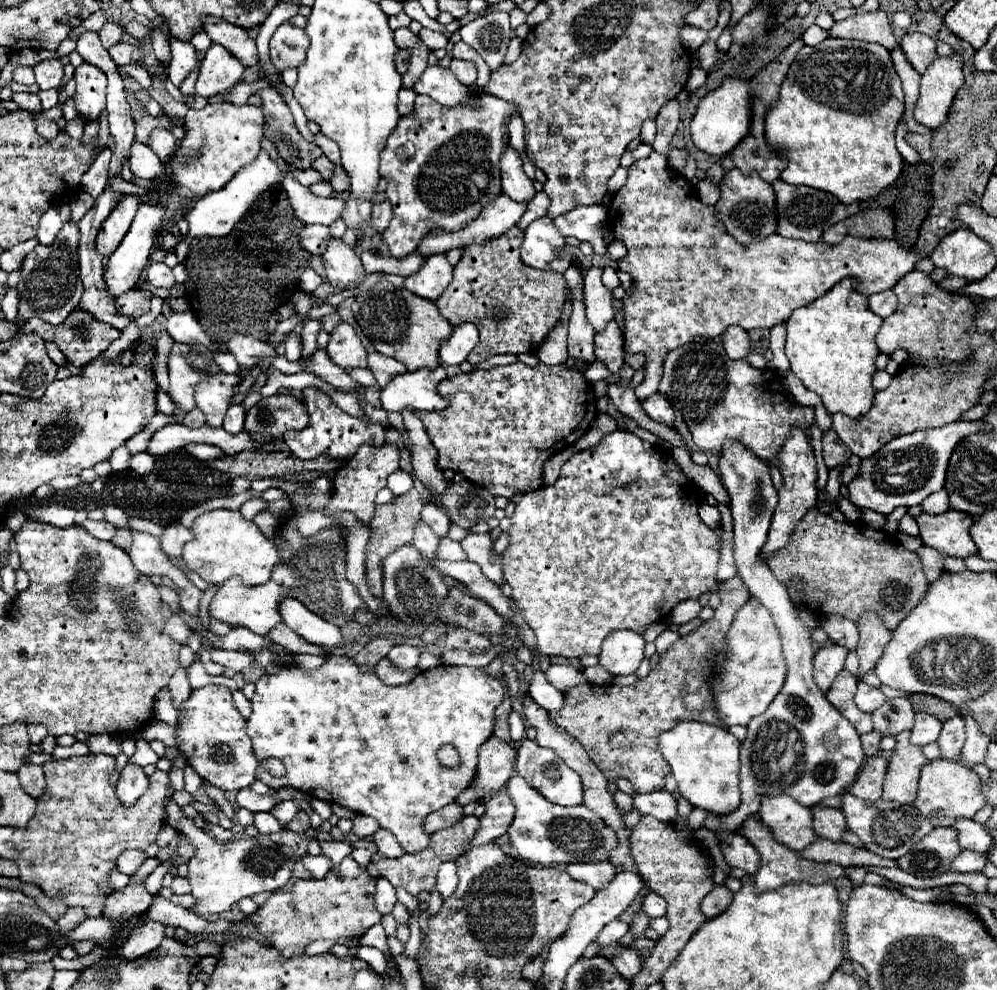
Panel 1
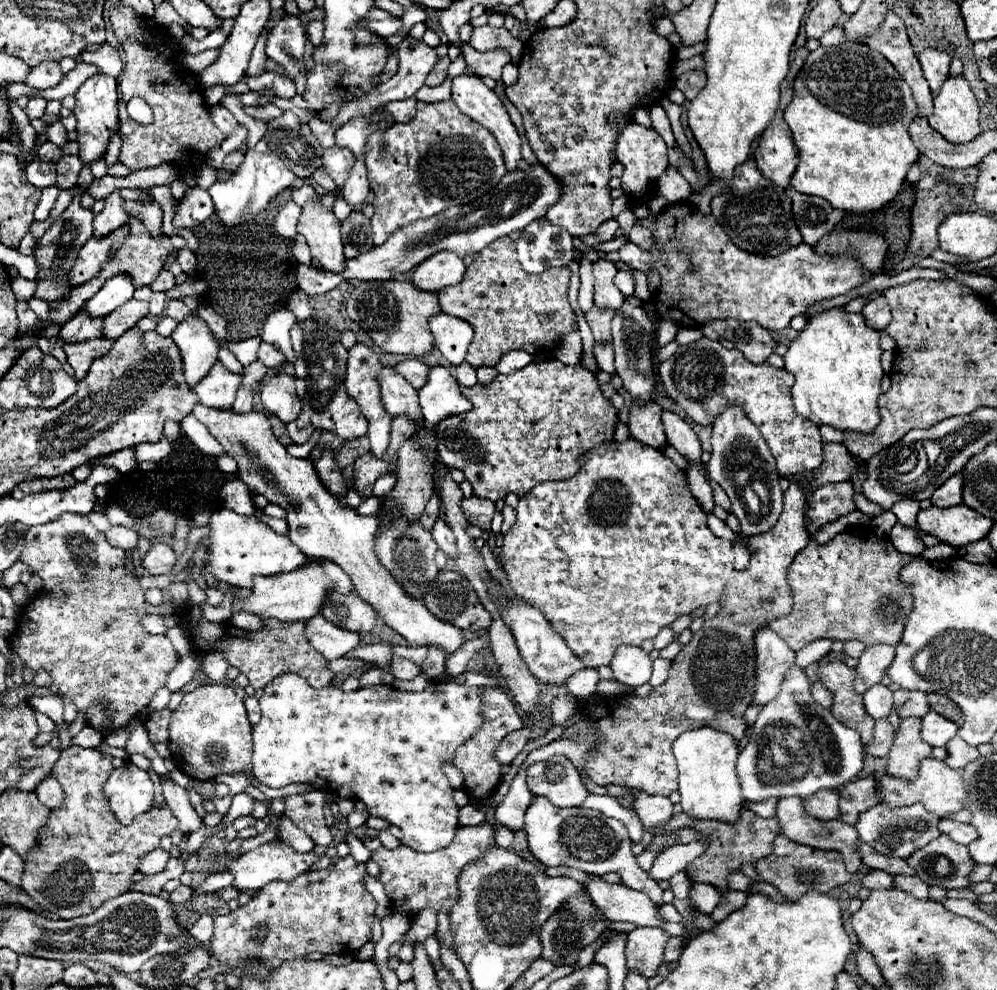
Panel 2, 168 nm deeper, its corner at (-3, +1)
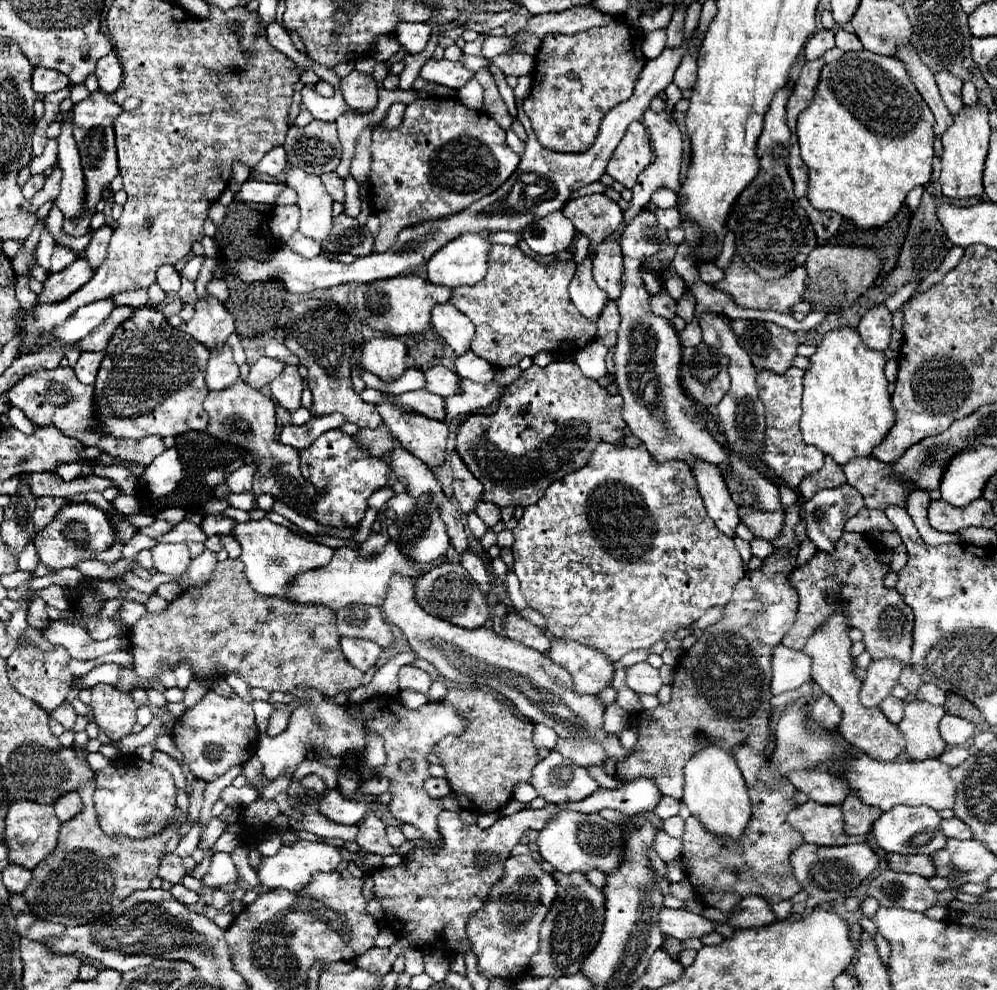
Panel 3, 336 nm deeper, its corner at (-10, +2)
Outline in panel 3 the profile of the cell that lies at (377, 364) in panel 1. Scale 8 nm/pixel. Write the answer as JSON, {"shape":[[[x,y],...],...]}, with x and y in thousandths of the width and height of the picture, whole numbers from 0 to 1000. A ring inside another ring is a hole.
{"shape":[[[437,369],[437,371],[431,371],[431,373],[425,373],[425,383],[427,383],[427,393],[441,399],[441,401],[447,401],[447,399],[455,399],[459,393],[459,379],[453,377],[451,373],[443,371],[443,369]]]}

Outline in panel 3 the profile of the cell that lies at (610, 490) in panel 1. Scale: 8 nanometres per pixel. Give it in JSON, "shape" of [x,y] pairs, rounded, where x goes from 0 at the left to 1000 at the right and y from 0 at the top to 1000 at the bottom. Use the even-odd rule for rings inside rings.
{"shape":[[[604,447],[602,452],[598,452],[598,456],[594,458],[594,464],[590,466],[588,472],[584,472],[582,476],[576,476],[572,480],[566,480],[566,484],[560,484],[558,488],[554,488],[550,492],[550,496],[546,498],[546,502],[540,508],[530,510],[526,514],[526,520],[520,526],[520,532],[514,538],[516,538],[516,551],[514,551],[516,579],[522,585],[524,601],[528,603],[530,611],[548,623],[550,637],[556,643],[582,647],[584,652],[604,658],[610,664],[610,668],[614,668],[614,670],[620,668],[622,664],[626,664],[630,658],[654,654],[670,637],[678,639],[680,635],[694,631],[708,619],[708,615],[712,615],[716,611],[732,609],[736,591],[748,579],[746,567],[736,553],[736,544],[730,544],[724,536],[718,536],[718,530],[714,528],[714,524],[710,524],[710,520],[706,516],[706,506],[702,504],[702,500],[698,496],[698,488],[696,488],[692,472],[682,464],[662,468],[650,458],[650,454],[646,449],[632,454],[628,449],[620,452],[620,449]]]}

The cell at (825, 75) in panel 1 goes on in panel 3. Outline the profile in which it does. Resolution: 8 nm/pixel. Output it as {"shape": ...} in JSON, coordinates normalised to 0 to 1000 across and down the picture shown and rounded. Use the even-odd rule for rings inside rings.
{"shape":[[[851,52],[845,56],[845,60],[828,64],[822,72],[822,80],[818,86],[818,96],[812,104],[812,108],[808,108],[802,116],[800,116],[800,144],[802,144],[802,159],[804,163],[810,167],[812,173],[812,183],[810,183],[810,195],[808,199],[812,201],[812,205],[822,211],[822,213],[839,213],[845,219],[857,223],[861,229],[865,231],[873,231],[873,229],[885,229],[887,225],[891,225],[899,213],[905,209],[909,197],[913,191],[917,191],[919,187],[929,187],[933,183],[935,177],[935,161],[937,161],[937,153],[935,153],[935,138],[937,138],[937,116],[933,112],[933,108],[927,104],[925,96],[919,92],[917,84],[911,80],[909,72],[907,72],[907,64],[903,64],[897,58],[887,58],[887,56],[879,56],[873,52]]]}

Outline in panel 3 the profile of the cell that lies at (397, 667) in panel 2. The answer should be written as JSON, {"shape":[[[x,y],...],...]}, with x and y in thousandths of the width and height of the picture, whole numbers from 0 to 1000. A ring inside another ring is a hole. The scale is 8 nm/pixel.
{"shape":[[[405,672],[405,674],[401,674],[399,690],[401,690],[401,696],[413,696],[413,698],[429,700],[433,686],[425,676],[419,676],[415,672]]]}

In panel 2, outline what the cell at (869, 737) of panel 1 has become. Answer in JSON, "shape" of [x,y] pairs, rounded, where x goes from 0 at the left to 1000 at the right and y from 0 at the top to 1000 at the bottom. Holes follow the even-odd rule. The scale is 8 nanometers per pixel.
{"shape":[[[884,725],[878,729],[876,749],[870,752],[868,758],[876,764],[890,764],[894,758],[894,752],[896,752],[896,743],[898,743],[898,737],[896,737],[894,729],[890,725]]]}

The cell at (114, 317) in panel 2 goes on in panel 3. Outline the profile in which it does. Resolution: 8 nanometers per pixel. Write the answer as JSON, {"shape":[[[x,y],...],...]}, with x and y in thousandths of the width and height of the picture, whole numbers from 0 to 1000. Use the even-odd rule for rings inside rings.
{"shape":[[[126,308],[116,310],[116,314],[112,314],[112,318],[100,330],[96,330],[88,340],[84,340],[78,346],[80,355],[106,355],[112,336],[116,334],[116,330],[120,330],[120,326],[124,326],[124,322],[132,320],[132,312],[134,310],[126,310]]]}

